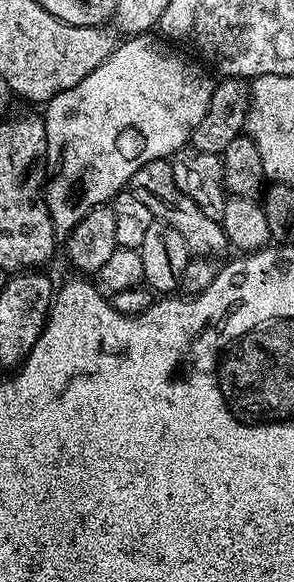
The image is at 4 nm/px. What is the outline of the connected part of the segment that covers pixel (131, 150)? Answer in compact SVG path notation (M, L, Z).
M152 33L126 37L122 46L121 43L114 45L111 56L107 56L107 60L103 60L103 64L99 64L91 76L79 80L75 88L59 92L59 96L44 107L47 144L61 153L57 163L54 166L52 163L52 173L48 175L43 190L45 207L58 235L68 236L75 224L87 216L87 212L112 203L113 197L128 187L131 176L135 176L143 164L151 164L151 160L156 158L168 159L182 149L192 139L194 128L203 120L211 104L214 79L164 37L153 37Z

